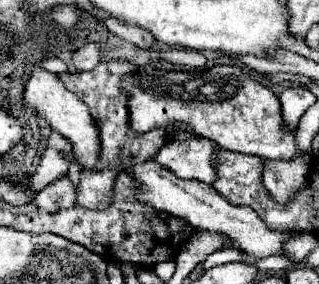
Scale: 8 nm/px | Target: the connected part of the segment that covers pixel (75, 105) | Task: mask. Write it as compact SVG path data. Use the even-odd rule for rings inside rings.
M34 67L32 75L30 75L30 83L24 89L24 101L26 101L26 107L34 109L42 119L48 121L48 125L54 131L62 133L74 145L74 155L82 167L94 167L98 163L100 139L96 135L94 119L92 119L88 107L60 83L56 73L50 73L42 67Z

